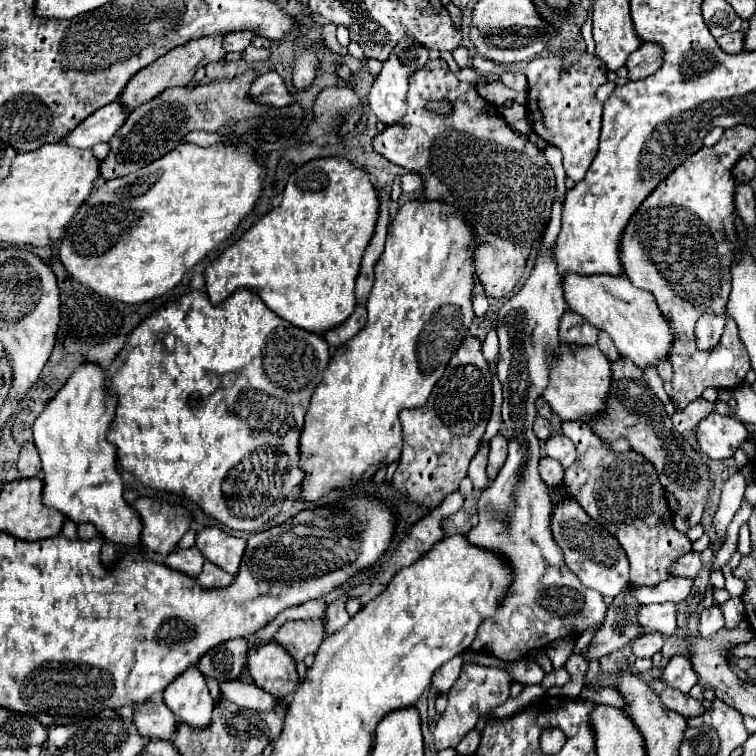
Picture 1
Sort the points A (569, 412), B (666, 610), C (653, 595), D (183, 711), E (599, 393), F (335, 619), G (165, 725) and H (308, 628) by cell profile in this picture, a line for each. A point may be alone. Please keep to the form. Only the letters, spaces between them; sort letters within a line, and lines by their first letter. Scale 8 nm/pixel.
A E
B
C
D
F
G
H

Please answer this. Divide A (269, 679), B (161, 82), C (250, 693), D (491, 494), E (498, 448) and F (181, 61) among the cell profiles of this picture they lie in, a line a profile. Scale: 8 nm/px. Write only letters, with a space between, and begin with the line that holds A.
A
B F
C
D
E

